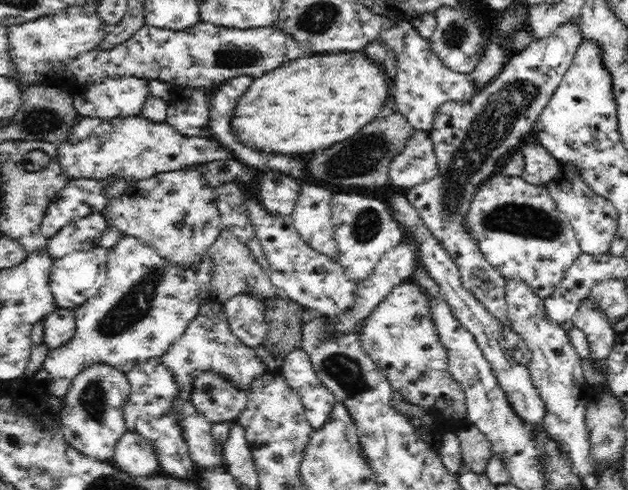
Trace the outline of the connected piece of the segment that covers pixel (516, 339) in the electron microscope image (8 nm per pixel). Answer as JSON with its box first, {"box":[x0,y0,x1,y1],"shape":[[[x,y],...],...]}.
{"box":[406,16,583,367],"shape":[[[571,16],[551,34],[537,39],[519,56],[508,60],[499,75],[477,88],[469,98],[441,102],[428,132],[438,160],[437,173],[406,191],[407,198],[415,205],[439,244],[455,261],[459,285],[471,293],[500,325],[499,341],[507,349],[509,359],[526,367],[531,362],[532,352],[511,327],[504,276],[487,260],[466,222],[479,188],[499,174],[506,160],[518,153],[528,134],[535,129],[543,110],[547,110],[551,97],[565,80],[583,38],[580,16]]]}

